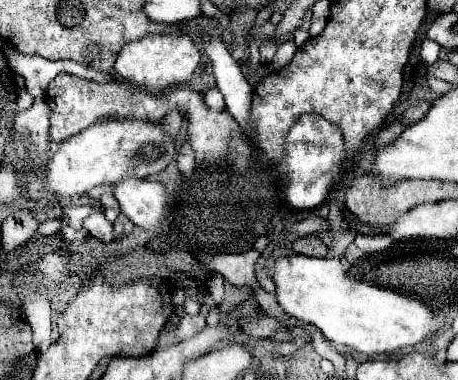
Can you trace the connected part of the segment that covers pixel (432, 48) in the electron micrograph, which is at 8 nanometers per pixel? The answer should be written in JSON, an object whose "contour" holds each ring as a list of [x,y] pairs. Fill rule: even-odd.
{"contour":[[[426,39],[426,41],[422,43],[420,55],[422,55],[422,61],[424,61],[426,65],[432,65],[432,63],[436,63],[438,57],[440,57],[440,47],[438,47],[434,41]]]}

